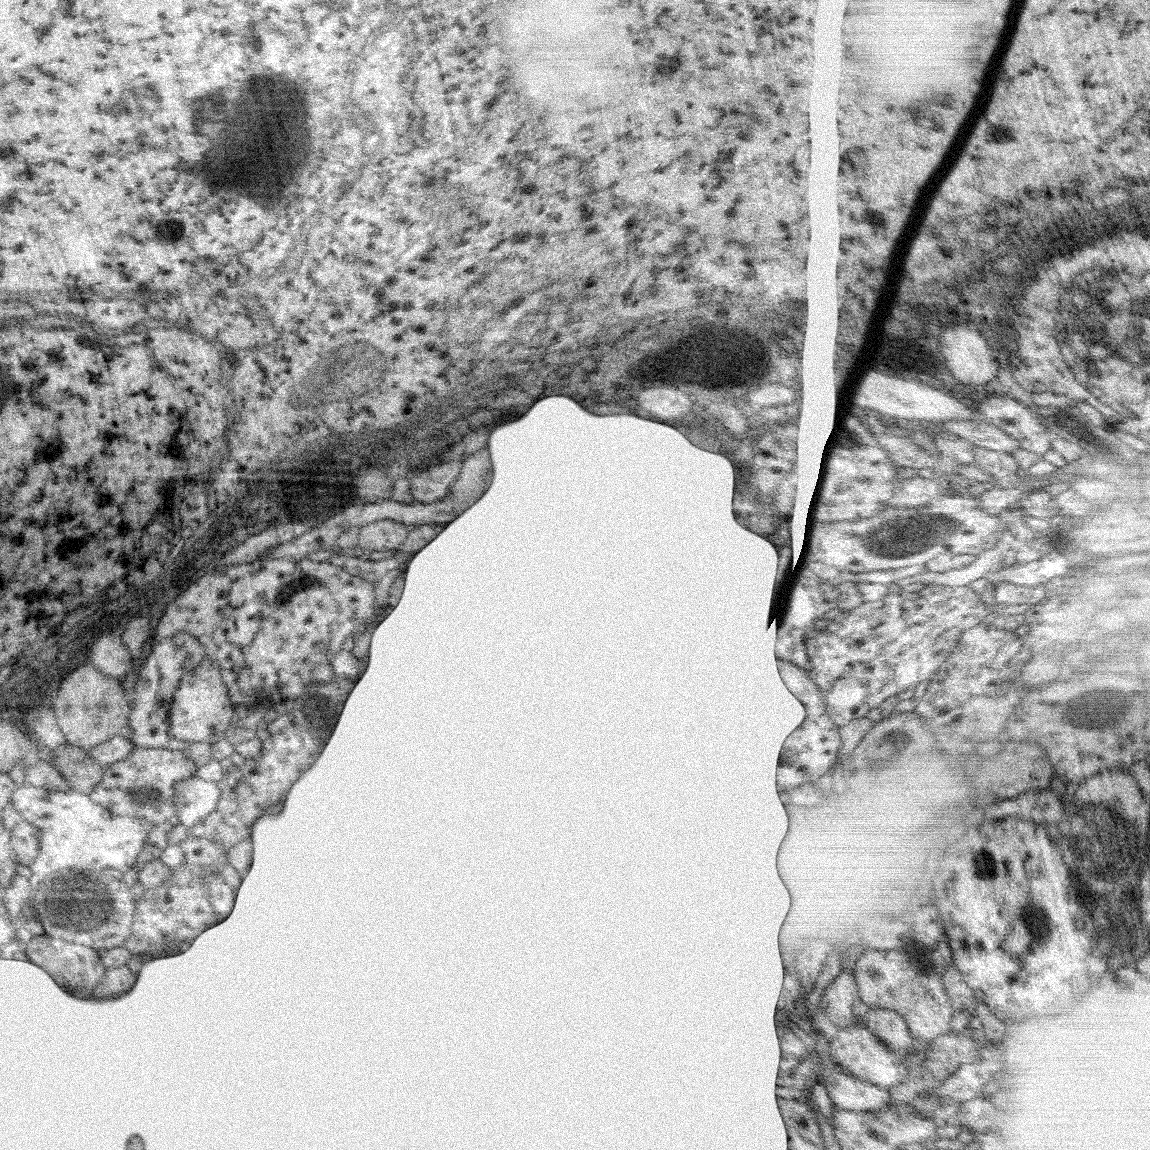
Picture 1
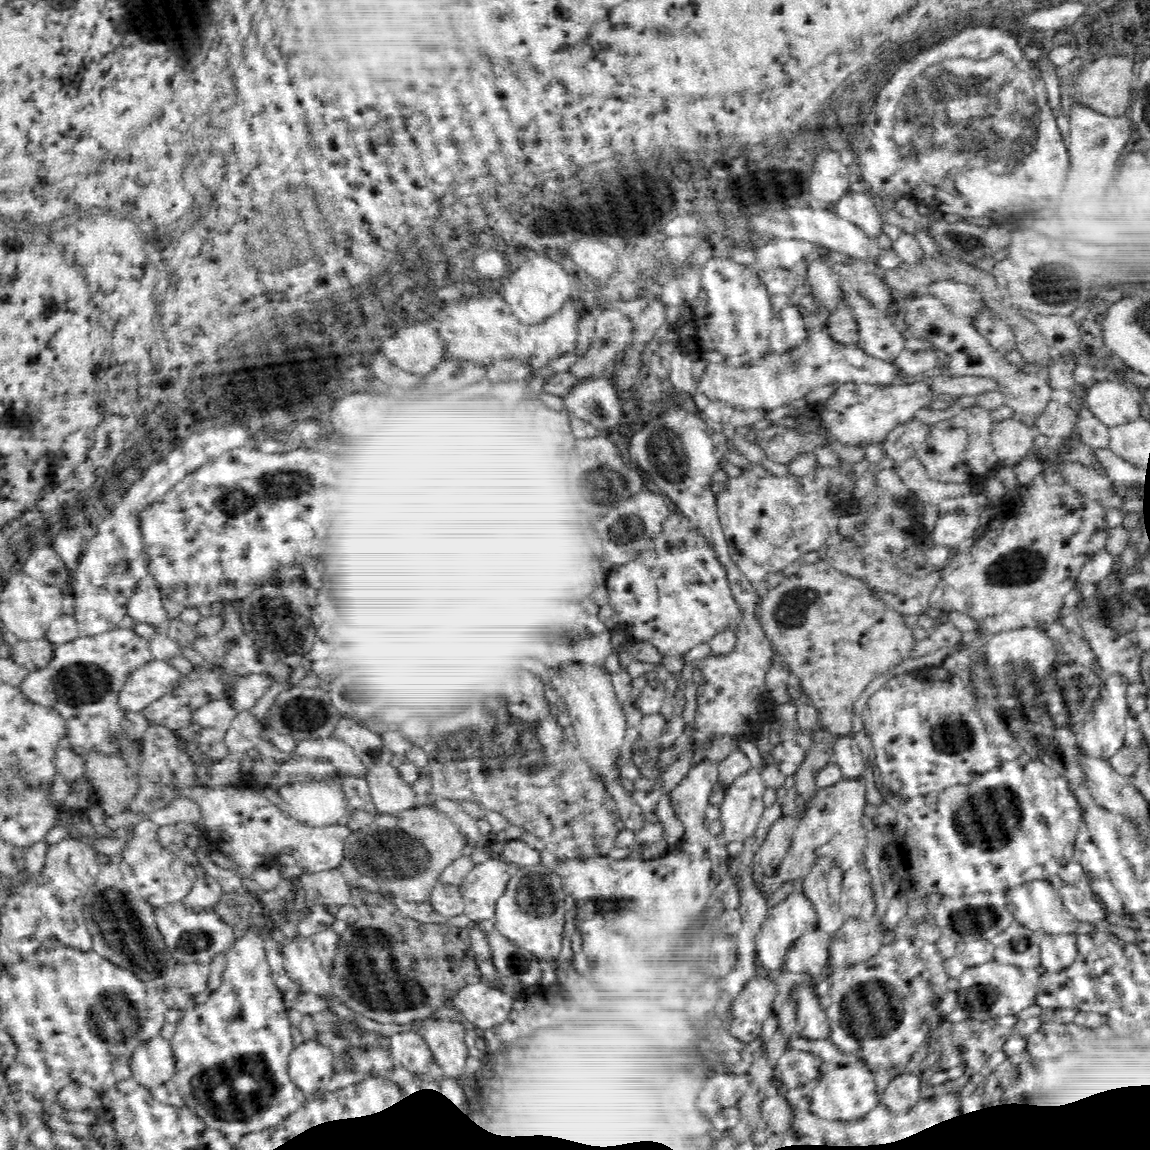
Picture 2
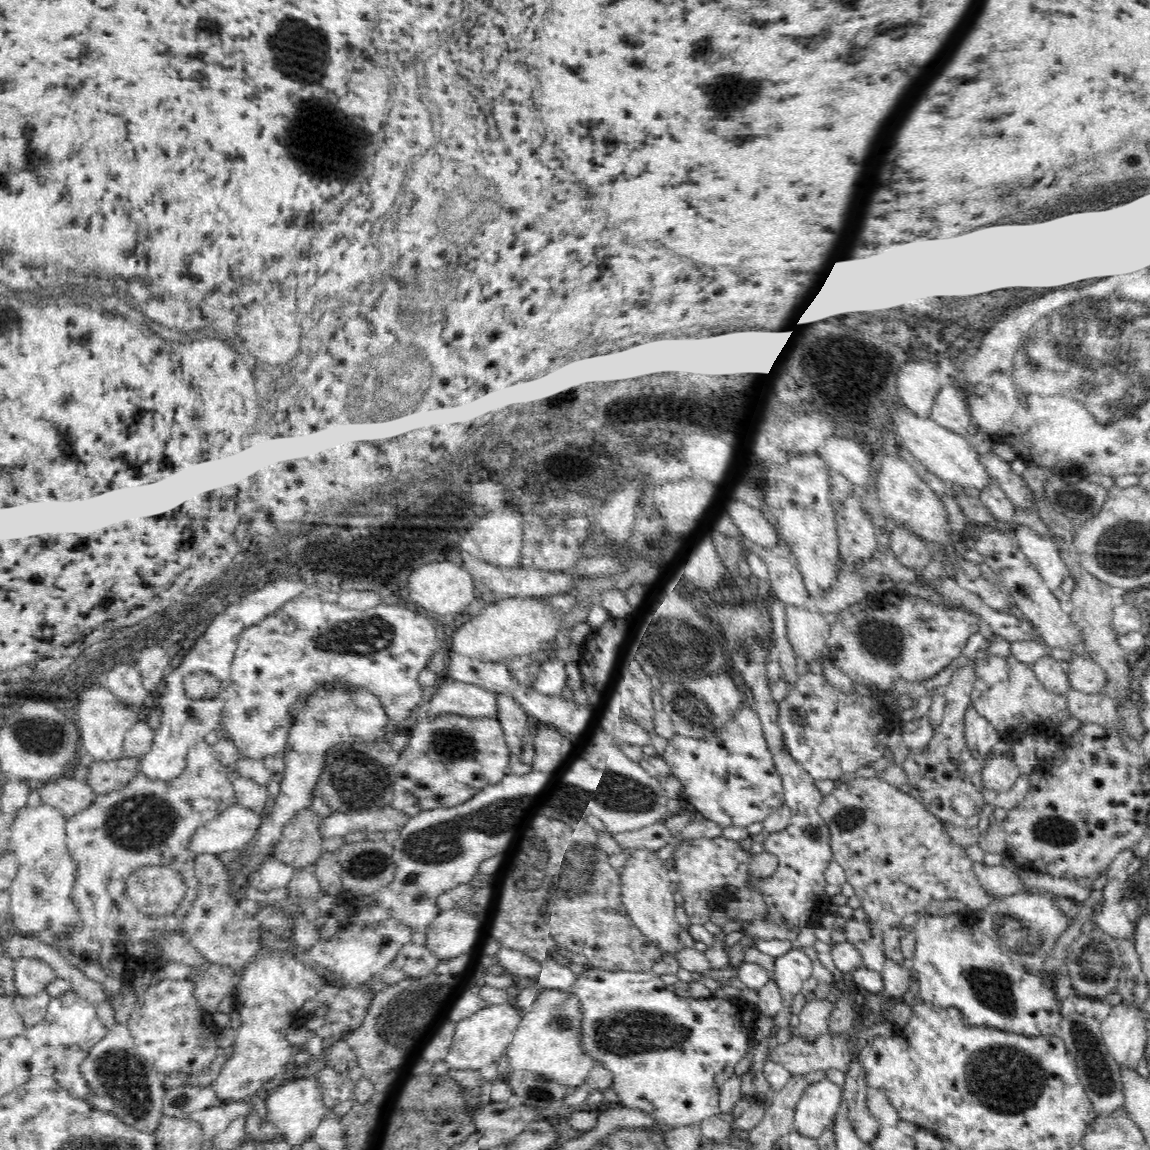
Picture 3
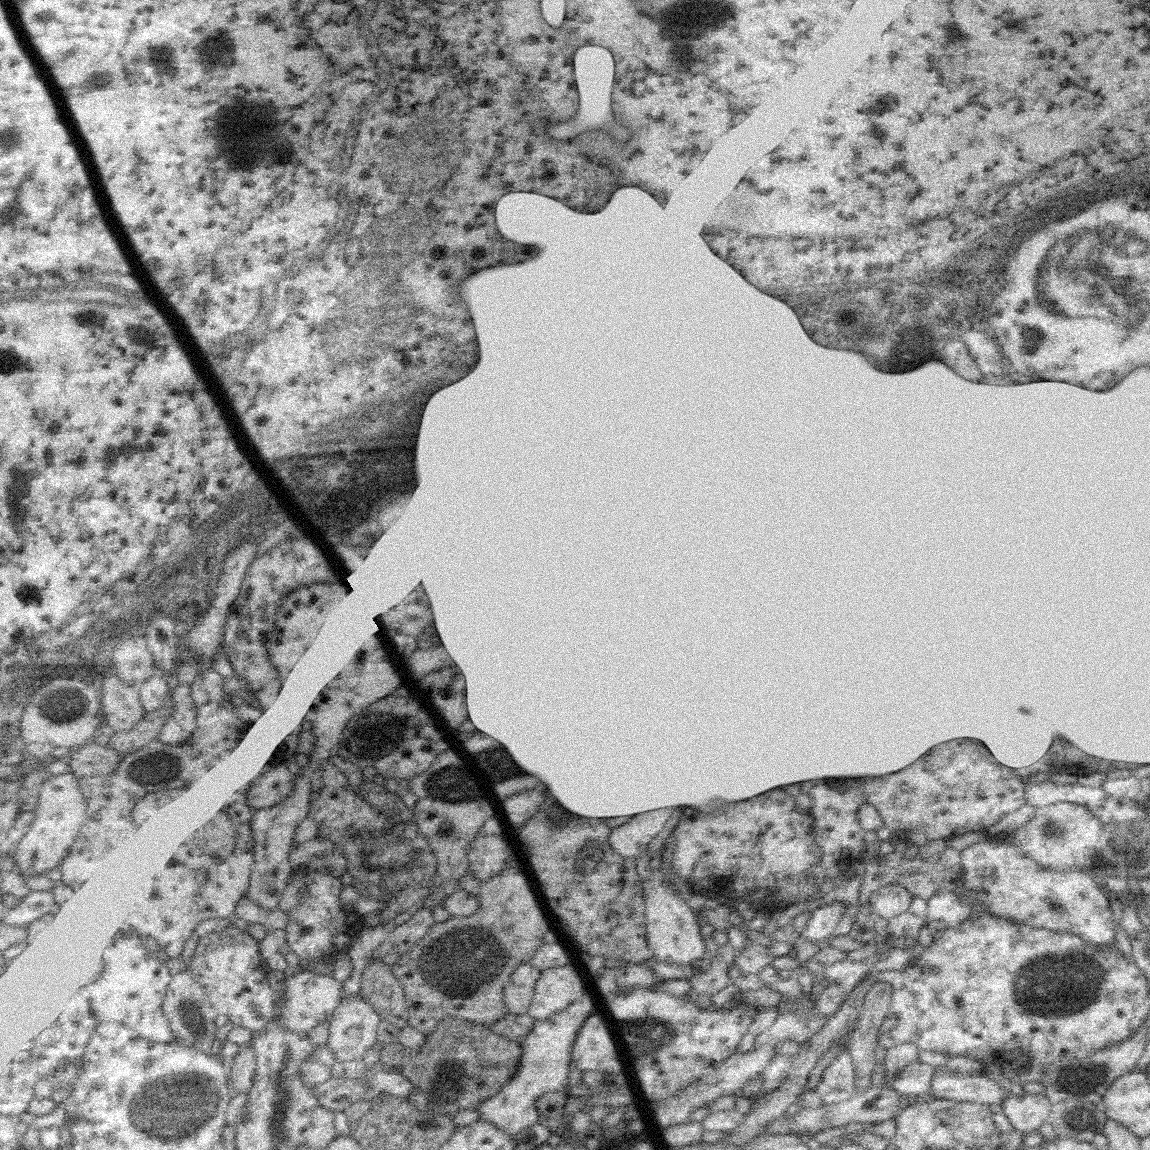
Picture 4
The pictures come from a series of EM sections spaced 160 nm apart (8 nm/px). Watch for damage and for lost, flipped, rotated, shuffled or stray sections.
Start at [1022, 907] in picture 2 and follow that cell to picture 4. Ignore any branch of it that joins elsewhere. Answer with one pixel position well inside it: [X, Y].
[1129, 1100]

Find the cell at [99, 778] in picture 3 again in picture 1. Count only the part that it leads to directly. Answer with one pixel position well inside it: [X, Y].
[81, 774]

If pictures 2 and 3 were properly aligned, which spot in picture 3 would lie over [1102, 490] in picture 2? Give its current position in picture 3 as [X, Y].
[1142, 777]

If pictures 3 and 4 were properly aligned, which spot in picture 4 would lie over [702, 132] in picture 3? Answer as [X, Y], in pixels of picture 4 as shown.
[677, 62]

